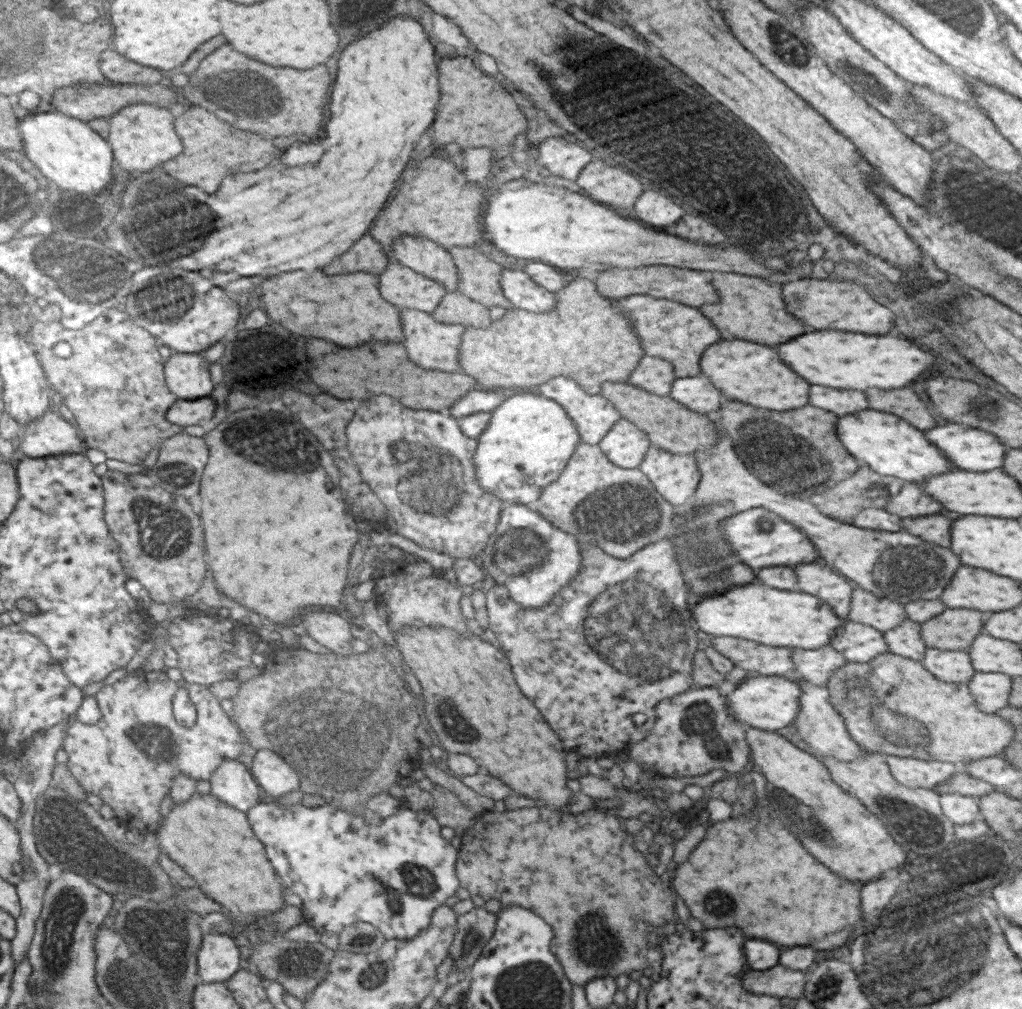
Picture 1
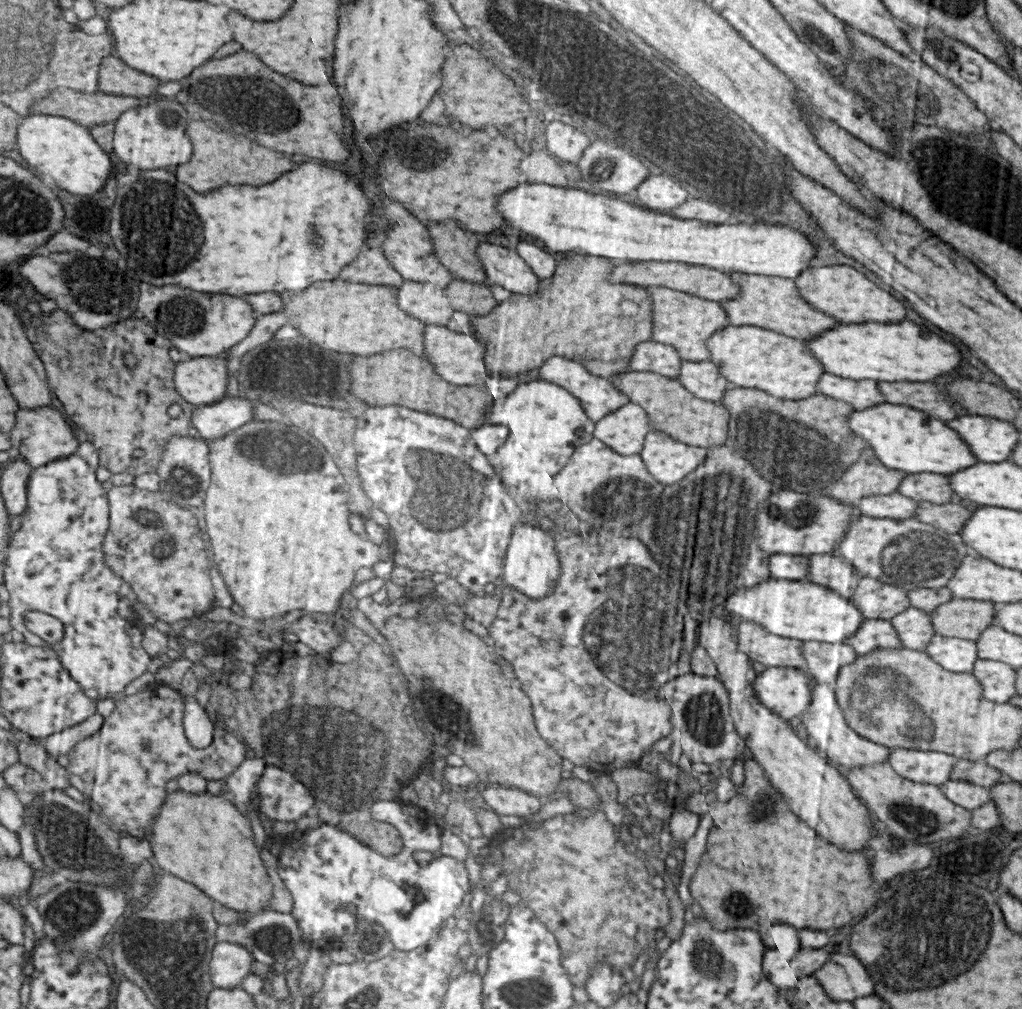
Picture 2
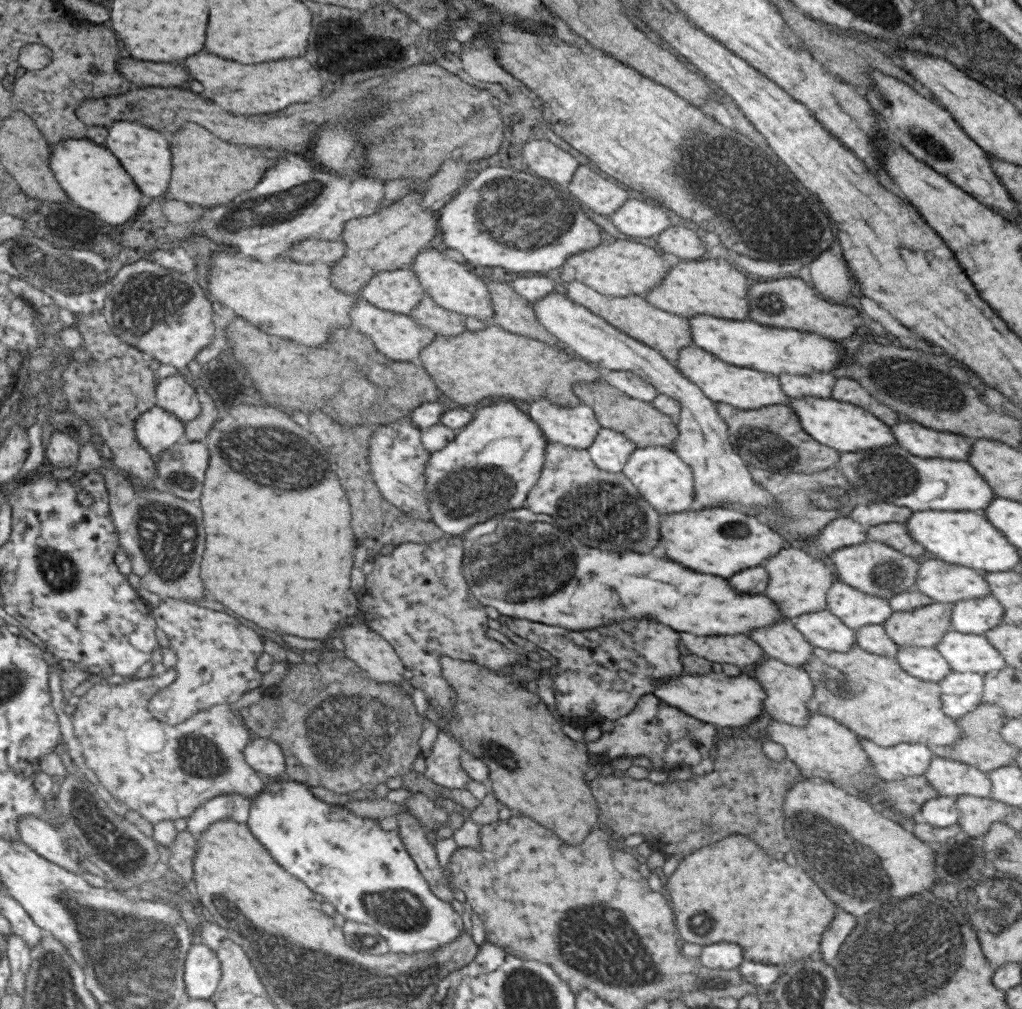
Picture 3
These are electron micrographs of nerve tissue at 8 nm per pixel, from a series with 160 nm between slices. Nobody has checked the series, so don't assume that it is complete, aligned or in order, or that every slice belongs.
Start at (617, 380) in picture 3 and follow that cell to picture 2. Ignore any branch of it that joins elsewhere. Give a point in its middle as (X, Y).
(657, 358)

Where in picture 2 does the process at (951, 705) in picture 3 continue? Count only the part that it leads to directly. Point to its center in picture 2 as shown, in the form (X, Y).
(998, 681)

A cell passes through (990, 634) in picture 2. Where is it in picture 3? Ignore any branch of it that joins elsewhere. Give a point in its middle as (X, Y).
(966, 653)

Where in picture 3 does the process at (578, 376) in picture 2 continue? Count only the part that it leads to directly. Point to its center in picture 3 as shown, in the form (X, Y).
(575, 428)

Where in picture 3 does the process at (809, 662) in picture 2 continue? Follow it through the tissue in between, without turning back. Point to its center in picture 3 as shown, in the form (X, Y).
(781, 642)

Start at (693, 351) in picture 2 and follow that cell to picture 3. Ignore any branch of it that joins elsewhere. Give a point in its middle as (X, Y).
(668, 334)

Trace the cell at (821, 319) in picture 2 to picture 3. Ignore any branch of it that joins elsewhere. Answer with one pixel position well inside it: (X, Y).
(710, 287)

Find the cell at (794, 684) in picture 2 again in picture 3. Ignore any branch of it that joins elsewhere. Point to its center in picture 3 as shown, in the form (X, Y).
(733, 702)

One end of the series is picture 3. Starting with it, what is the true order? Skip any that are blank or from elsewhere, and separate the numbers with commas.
3, 1, 2

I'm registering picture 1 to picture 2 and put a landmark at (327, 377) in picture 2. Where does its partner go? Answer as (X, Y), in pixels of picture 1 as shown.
(321, 366)

